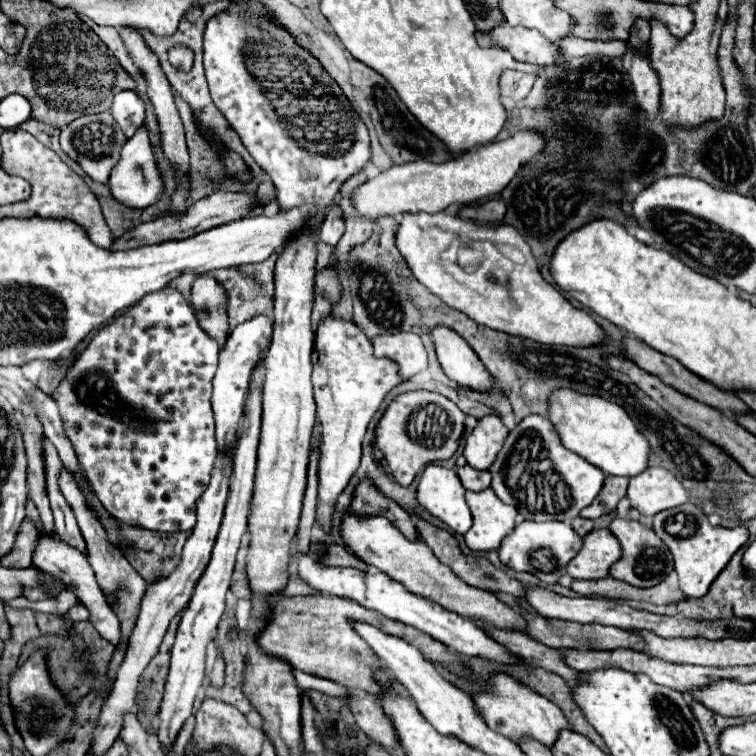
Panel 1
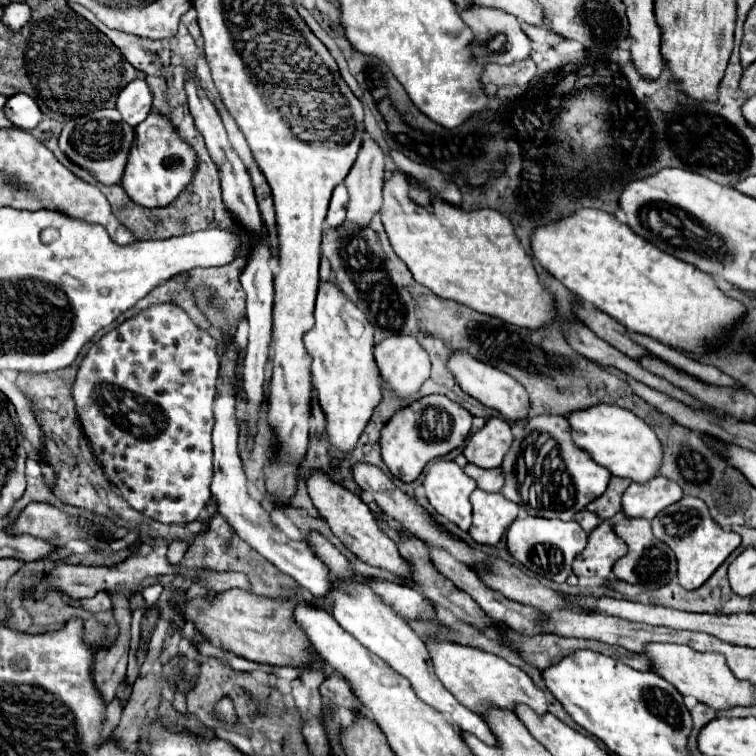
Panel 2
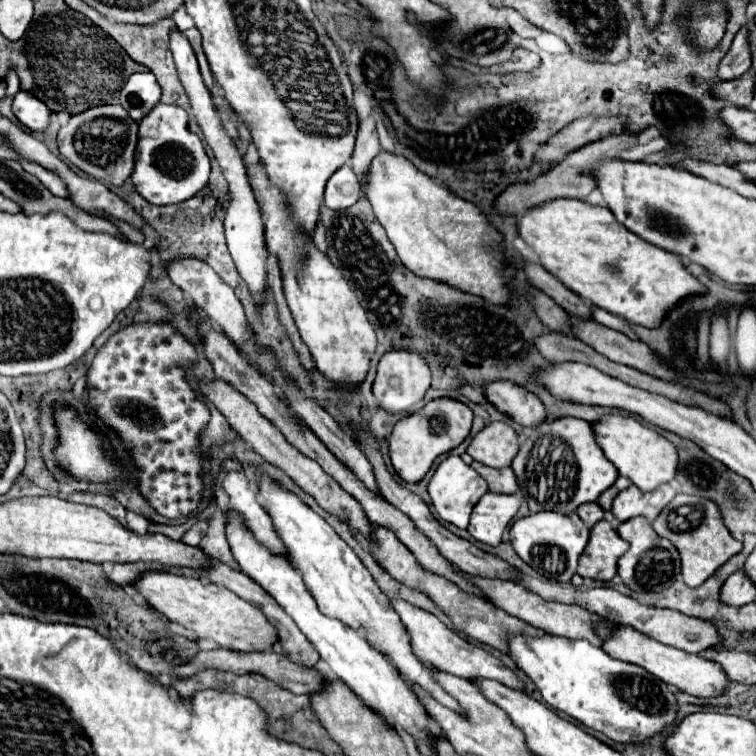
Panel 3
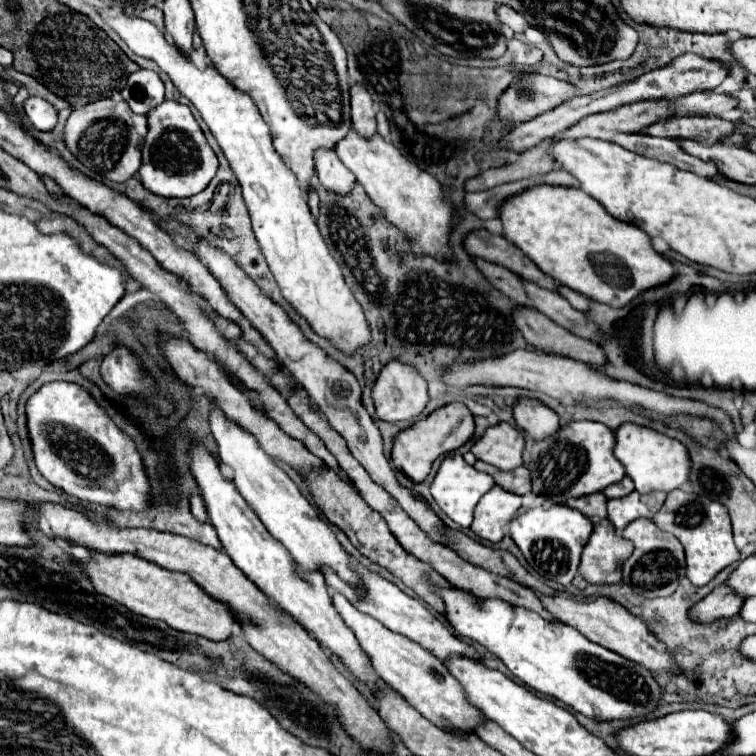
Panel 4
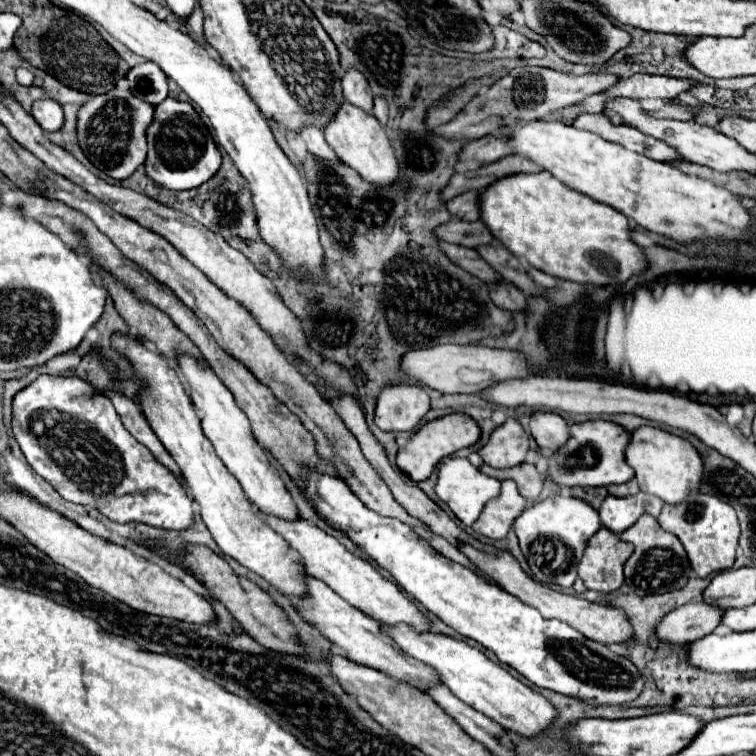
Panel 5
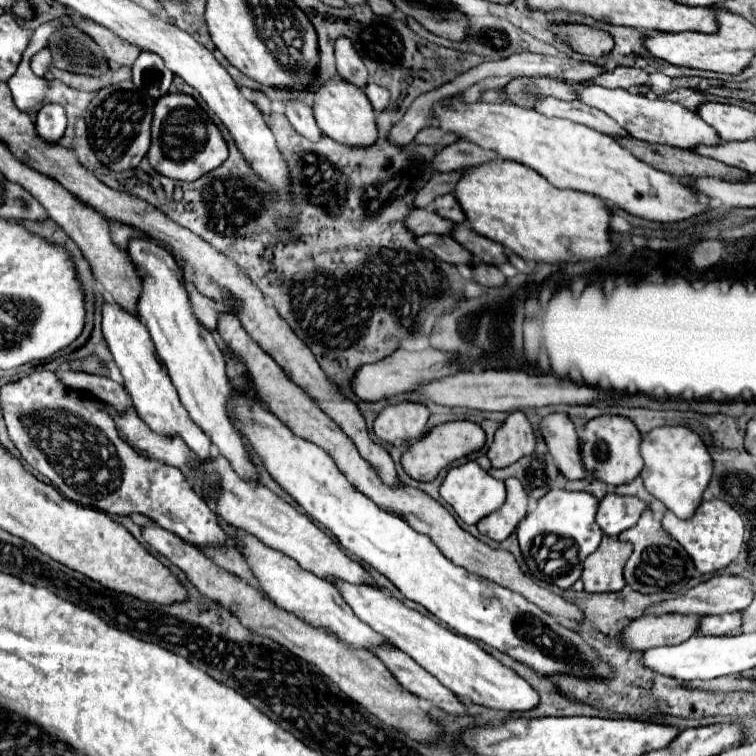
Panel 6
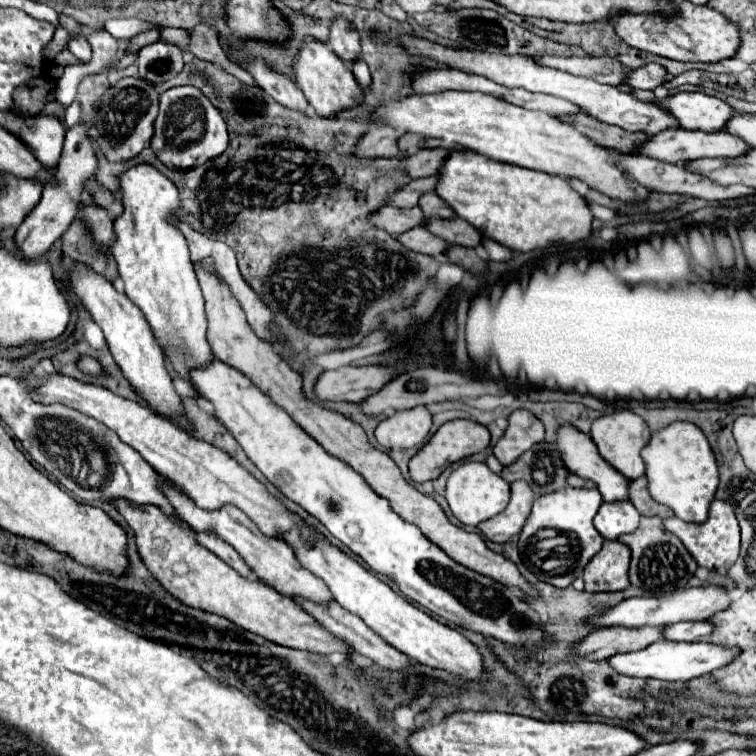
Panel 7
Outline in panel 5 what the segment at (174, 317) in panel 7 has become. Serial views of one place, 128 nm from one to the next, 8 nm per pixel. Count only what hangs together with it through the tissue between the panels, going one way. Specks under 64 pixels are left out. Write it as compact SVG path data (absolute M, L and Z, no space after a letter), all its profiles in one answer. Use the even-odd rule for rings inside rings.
M180 356L178 366L190 384L190 398L202 422L204 436L212 442L218 458L224 462L228 472L240 482L246 498L266 516L276 516L276 518L290 520L290 522L298 520L300 512L290 492L286 490L284 480L280 478L278 470L268 462L264 448L254 438L250 430L250 422L246 414L236 406L232 392L220 382L220 378L214 374L214 370L208 364L192 356Z

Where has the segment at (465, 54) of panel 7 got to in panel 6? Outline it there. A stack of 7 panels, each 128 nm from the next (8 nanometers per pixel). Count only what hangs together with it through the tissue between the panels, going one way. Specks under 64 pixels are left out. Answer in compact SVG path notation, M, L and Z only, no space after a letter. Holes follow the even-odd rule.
M586 86L586 88L578 90L578 100L602 110L612 120L616 120L622 128L626 128L630 132L630 136L644 140L644 142L666 144L666 146L690 150L690 152L694 152L700 146L722 144L722 138L716 134L716 130L712 126L708 126L696 112L690 112L676 102L668 102L662 98L650 100L648 96L640 96L640 94L634 94L624 88L610 90L610 88L602 88L602 86Z

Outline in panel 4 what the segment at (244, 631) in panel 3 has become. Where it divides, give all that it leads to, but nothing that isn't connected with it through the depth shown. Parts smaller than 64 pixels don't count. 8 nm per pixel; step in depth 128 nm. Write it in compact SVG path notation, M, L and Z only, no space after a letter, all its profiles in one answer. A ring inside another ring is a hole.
M92 552L92 560L84 564L84 572L88 572L94 588L100 594L128 606L132 612L138 612L146 618L162 620L170 628L196 634L196 636L204 636L216 642L226 640L234 634L234 624L238 622L238 616L230 610L230 606L212 598L198 584L194 584L190 576L182 572L164 570L132 554L104 556L98 552Z

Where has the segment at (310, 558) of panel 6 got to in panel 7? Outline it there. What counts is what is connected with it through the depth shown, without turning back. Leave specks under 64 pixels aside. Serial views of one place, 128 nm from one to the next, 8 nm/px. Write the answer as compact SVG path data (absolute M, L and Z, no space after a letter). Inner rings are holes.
M64 374L46 376L46 378L48 380L36 390L38 402L42 404L60 402L68 408L74 408L106 424L110 430L114 430L120 436L124 444L140 452L140 456L152 468L156 468L156 472L164 474L170 480L176 480L176 484L184 492L188 492L188 496L194 500L196 506L204 510L220 510L222 506L232 504L238 510L242 510L260 528L264 536L280 538L280 540L284 540L284 534L288 534L292 528L298 526L294 514L276 496L272 496L262 482L258 482L248 470L244 470L224 450L204 440L192 438L188 432L180 430L170 420L156 416L150 408L144 408L132 400L120 398L102 386L86 384Z

